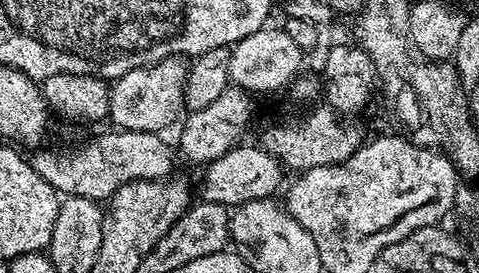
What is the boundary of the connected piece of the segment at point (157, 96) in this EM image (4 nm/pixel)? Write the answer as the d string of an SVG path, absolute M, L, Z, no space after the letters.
M167 57L153 65L143 65L111 82L108 94L108 117L117 130L160 133L184 109L184 92L189 62L183 57Z

